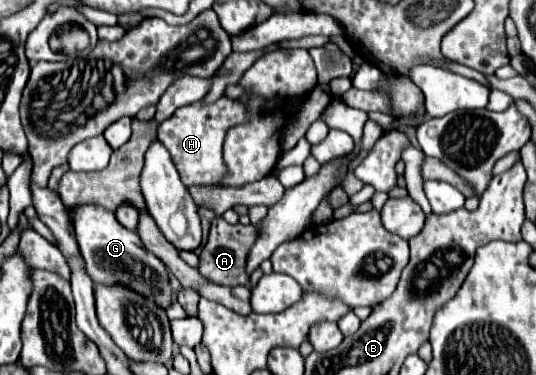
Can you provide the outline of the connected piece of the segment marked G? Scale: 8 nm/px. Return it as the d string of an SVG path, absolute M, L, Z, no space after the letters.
M95 204L75 206L73 224L75 224L75 232L77 232L77 244L79 244L81 256L85 260L85 270L95 284L129 286L131 290L137 290L143 298L157 302L157 306L161 306L163 310L167 310L171 306L173 292L169 286L167 266L155 254L151 254L143 248L137 232L123 228L115 220L113 212L105 210L103 206L95 206Z

